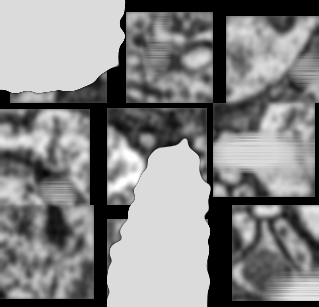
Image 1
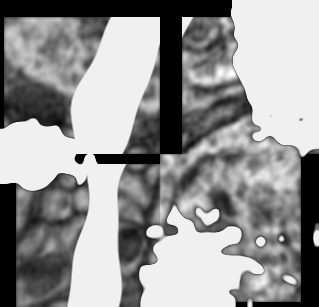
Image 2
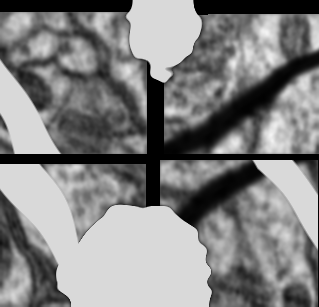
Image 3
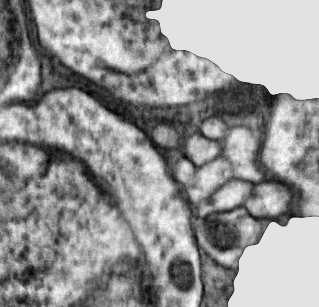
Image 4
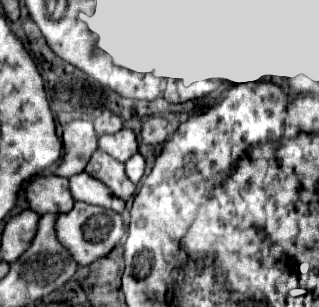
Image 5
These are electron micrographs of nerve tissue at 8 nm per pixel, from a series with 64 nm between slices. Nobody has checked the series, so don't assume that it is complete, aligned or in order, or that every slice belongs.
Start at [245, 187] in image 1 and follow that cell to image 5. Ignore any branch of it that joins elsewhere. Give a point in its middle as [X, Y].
[50, 194]

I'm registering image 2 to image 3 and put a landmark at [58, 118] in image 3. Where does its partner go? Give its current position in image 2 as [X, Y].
[61, 263]

